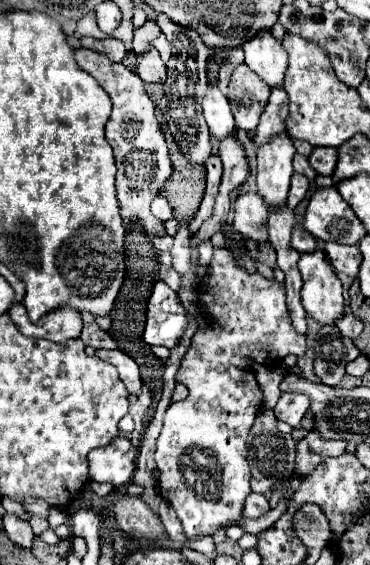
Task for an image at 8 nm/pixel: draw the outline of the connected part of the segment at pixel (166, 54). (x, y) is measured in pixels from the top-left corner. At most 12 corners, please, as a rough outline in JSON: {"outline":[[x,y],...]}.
{"outline":[[164,34],[154,40],[156,50],[167,63],[172,58],[172,45]]}

